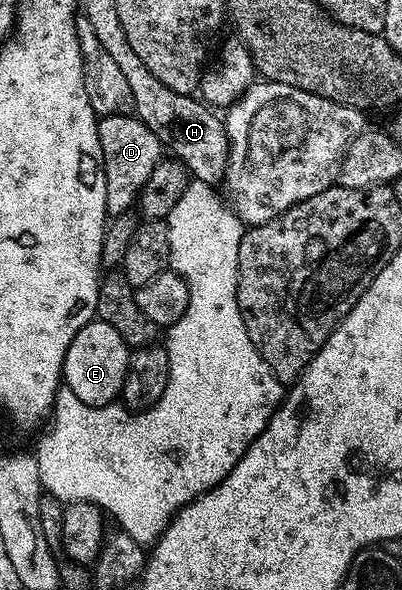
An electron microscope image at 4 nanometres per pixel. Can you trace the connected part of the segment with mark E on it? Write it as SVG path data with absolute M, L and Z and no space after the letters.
M98 317L82 327L73 337L69 349L65 353L63 366L63 383L77 393L77 397L85 405L103 407L106 403L114 403L120 398L125 373L127 372L127 342L105 320Z

